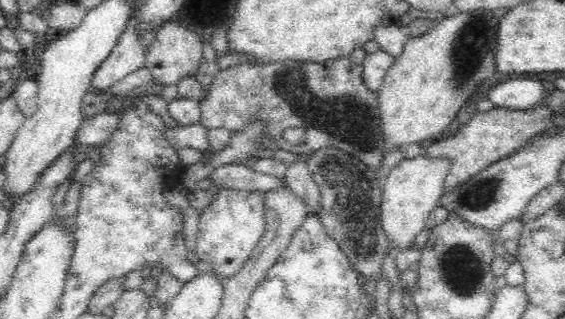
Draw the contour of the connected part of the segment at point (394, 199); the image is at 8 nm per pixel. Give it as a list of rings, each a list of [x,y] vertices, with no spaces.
[[[422,153],[417,158],[405,157],[382,181],[380,218],[388,241],[394,244],[395,250],[403,252],[413,247],[416,237],[425,230],[425,222],[438,206],[445,190],[451,164],[449,158],[434,158],[427,153]]]

